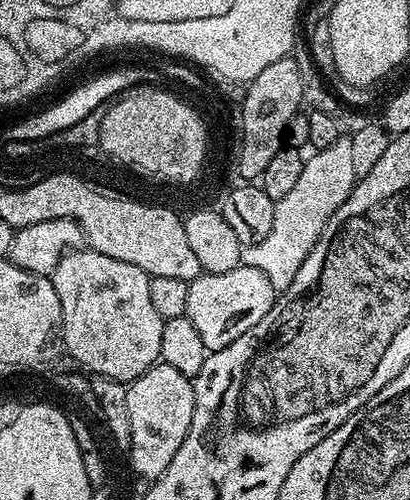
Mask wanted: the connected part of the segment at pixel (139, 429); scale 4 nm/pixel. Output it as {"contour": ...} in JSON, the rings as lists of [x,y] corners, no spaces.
{"contour":[[[157,362],[127,388],[128,411],[131,414],[132,445],[128,450],[130,467],[146,481],[158,479],[172,465],[172,457],[184,445],[194,412],[194,385],[191,376]]]}

